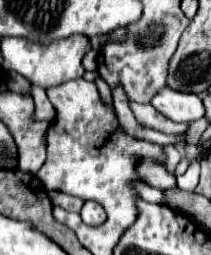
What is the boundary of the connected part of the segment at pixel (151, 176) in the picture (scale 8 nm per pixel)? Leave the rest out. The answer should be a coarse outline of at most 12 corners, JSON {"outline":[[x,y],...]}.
{"outline":[[153,158],[137,162],[137,174],[153,188],[177,186]]}

